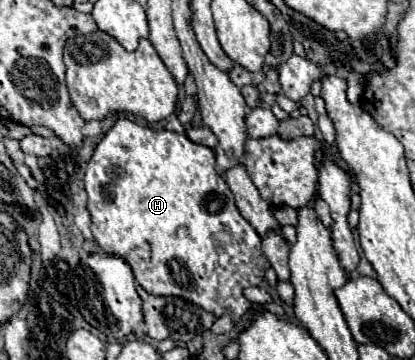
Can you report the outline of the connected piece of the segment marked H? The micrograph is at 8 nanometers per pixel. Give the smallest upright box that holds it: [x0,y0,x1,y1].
[84,118,270,322]

